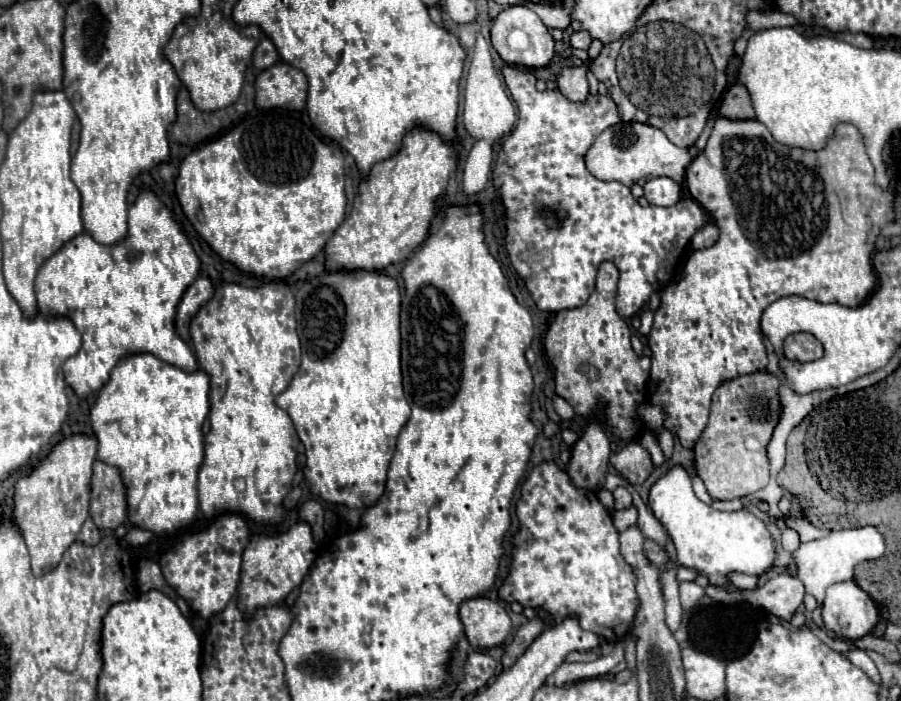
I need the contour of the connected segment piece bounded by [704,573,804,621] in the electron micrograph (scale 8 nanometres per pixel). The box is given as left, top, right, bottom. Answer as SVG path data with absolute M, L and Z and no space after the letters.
M778 573L764 585L756 587L754 591L746 589L726 589L726 587L706 587L706 595L718 603L750 603L754 609L772 613L780 619L790 621L796 609L802 605L804 599L804 585L798 577L788 573Z

